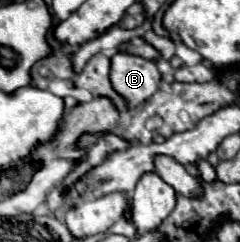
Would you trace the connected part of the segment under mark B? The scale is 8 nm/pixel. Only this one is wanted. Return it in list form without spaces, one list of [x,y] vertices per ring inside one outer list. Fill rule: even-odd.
[[[120,51],[112,57],[110,81],[114,91],[130,109],[134,109],[142,105],[154,91],[158,91],[162,79],[154,61]]]

